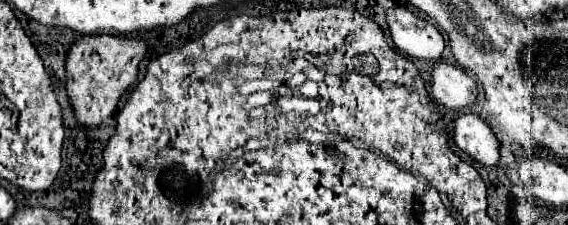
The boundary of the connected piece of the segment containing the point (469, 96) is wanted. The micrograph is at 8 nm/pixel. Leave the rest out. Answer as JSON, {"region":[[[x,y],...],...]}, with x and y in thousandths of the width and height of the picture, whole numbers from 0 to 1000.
{"region":[[[768,276],[761,320],[761,418],[771,462],[810,498],[838,453],[842,382],[835,347],[817,311],[782,276]]]}

